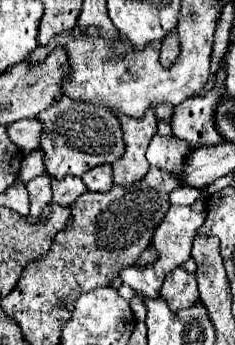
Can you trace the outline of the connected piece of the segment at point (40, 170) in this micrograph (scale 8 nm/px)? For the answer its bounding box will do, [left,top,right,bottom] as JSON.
[19,150,47,182]

